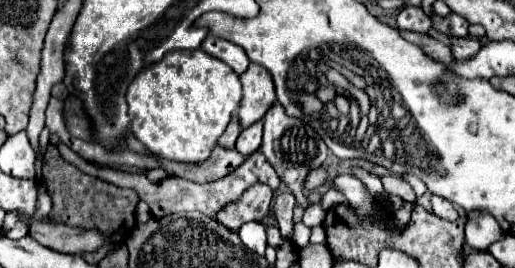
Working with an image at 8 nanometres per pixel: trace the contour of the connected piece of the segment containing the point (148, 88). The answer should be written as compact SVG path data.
M204 50L170 52L160 62L144 66L126 90L130 128L154 154L174 162L204 162L226 130L242 98L240 80L230 66Z

